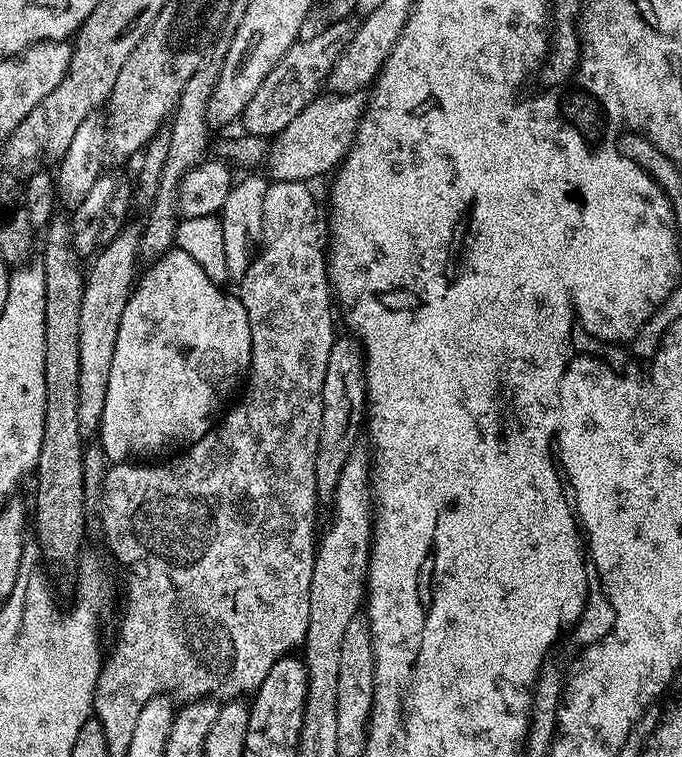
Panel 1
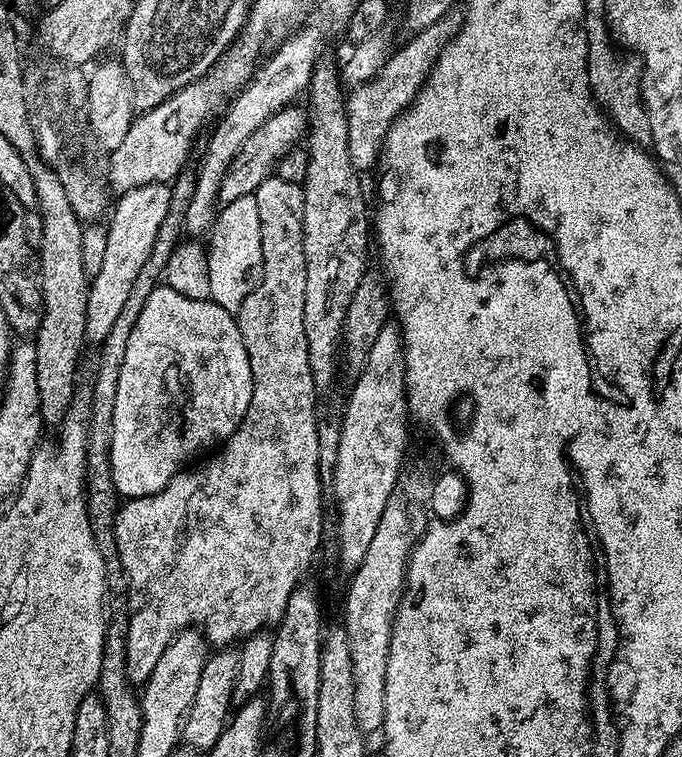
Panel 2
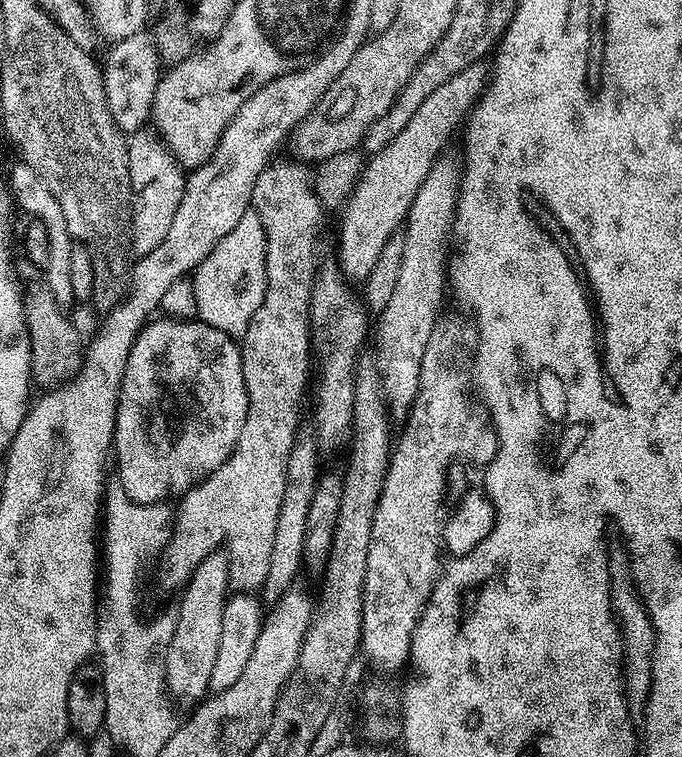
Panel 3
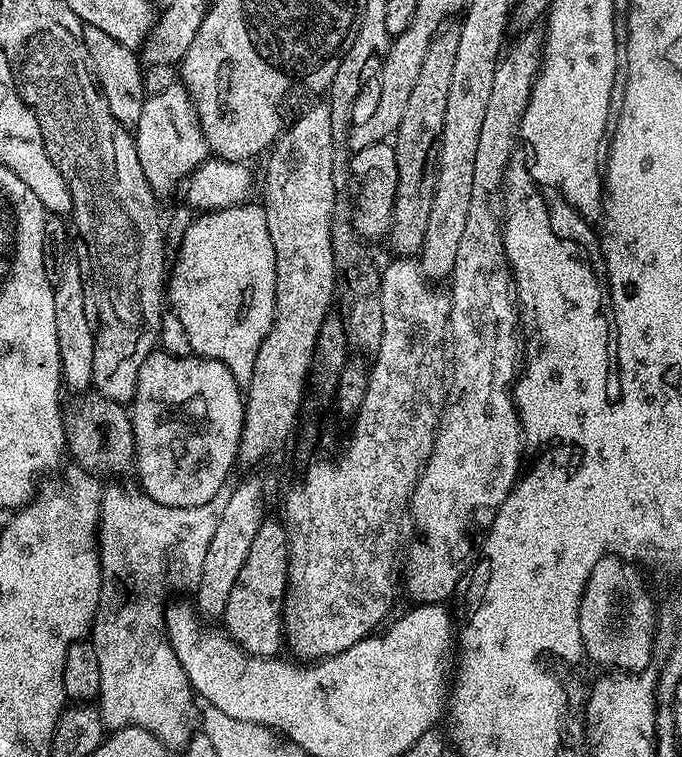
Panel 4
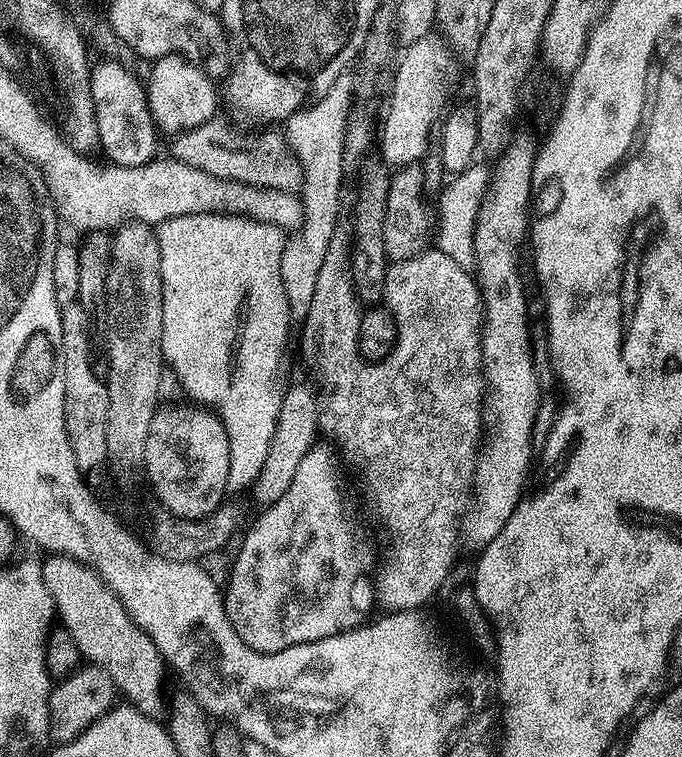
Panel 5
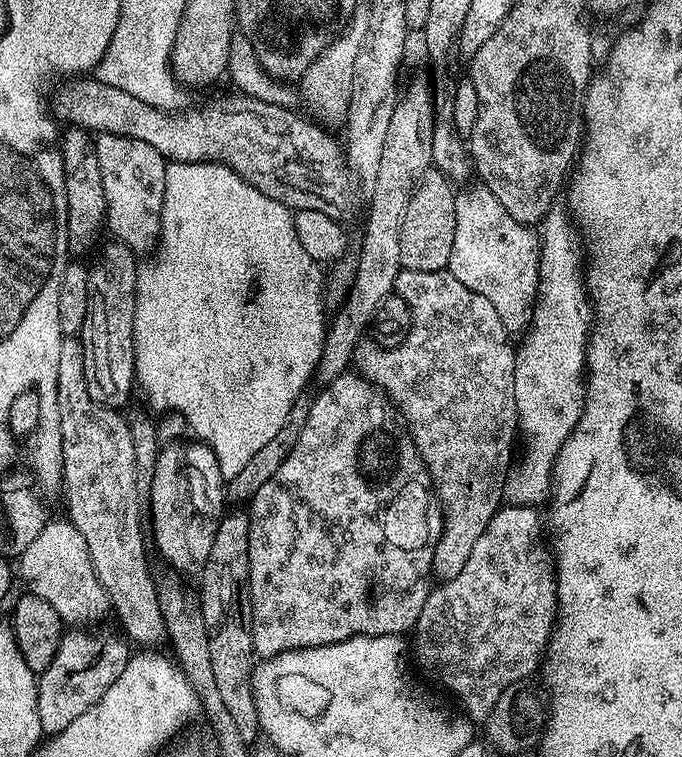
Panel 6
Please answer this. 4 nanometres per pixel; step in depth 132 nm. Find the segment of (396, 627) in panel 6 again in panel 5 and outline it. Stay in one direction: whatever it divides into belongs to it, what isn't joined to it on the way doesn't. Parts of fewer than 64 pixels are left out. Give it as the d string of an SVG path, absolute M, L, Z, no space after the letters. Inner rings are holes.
M329 443L313 444L312 449L306 454L306 458L302 458L302 462L298 462L298 470L294 470L294 480L290 482L290 486L286 486L286 492L274 503L267 505L261 511L264 513L253 522L248 533L246 533L247 530L243 533L244 541L241 542L240 553L237 554L236 561L232 564L232 573L228 576L228 588L226 584L223 594L226 614L230 618L234 630L238 630L238 638L242 638L242 642L246 642L246 646L250 646L250 650L258 650L262 654L274 654L278 650L286 650L290 646L318 642L322 638L330 638L340 632L349 632L352 628L361 627L373 615L373 613L371 614L372 608L377 607L374 569L378 564L378 552L376 556L367 534L360 529L359 522L352 517L352 512L348 509L347 502L344 501L344 476L340 473L339 464L336 463L337 454L337 449Z

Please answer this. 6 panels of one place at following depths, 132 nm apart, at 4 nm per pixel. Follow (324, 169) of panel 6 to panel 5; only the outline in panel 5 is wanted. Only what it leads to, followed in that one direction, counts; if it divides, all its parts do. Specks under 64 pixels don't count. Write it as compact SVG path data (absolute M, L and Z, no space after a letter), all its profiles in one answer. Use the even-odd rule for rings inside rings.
M215 116L202 126L185 129L171 137L171 155L223 180L234 180L243 184L266 186L283 192L299 193L304 182L304 171L292 152L287 135L272 128L230 132L229 124L222 116Z

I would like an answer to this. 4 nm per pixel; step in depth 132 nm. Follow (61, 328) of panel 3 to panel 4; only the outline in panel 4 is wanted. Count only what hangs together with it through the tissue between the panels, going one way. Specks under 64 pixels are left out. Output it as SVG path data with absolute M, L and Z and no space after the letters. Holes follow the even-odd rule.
M89 390L71 397L73 400L63 405L64 438L67 451L75 463L91 476L105 478L124 478L136 467L136 443L132 429L129 409L103 396L100 392Z

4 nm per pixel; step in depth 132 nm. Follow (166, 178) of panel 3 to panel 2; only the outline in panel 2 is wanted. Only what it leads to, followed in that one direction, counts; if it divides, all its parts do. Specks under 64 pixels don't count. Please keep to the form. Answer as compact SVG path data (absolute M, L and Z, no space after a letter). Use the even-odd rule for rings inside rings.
M147 184L134 190L119 193L117 202L111 209L112 221L107 221L106 254L98 274L91 277L88 285L88 301L86 302L86 337L99 346L110 334L110 326L118 318L122 306L126 306L126 298L133 288L134 278L138 270L149 257L151 247L158 235L158 228L166 218L171 204L171 187L168 184Z

